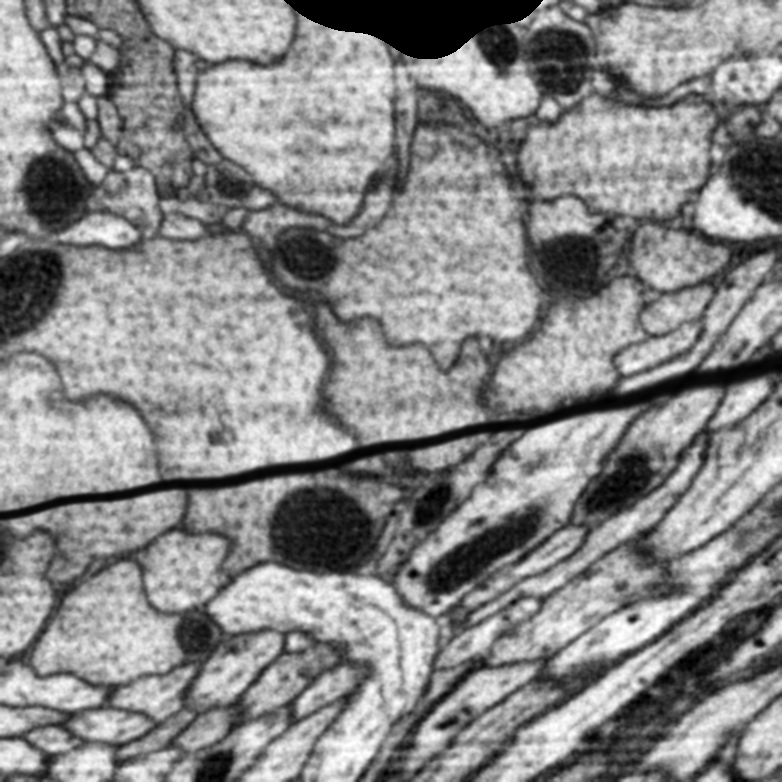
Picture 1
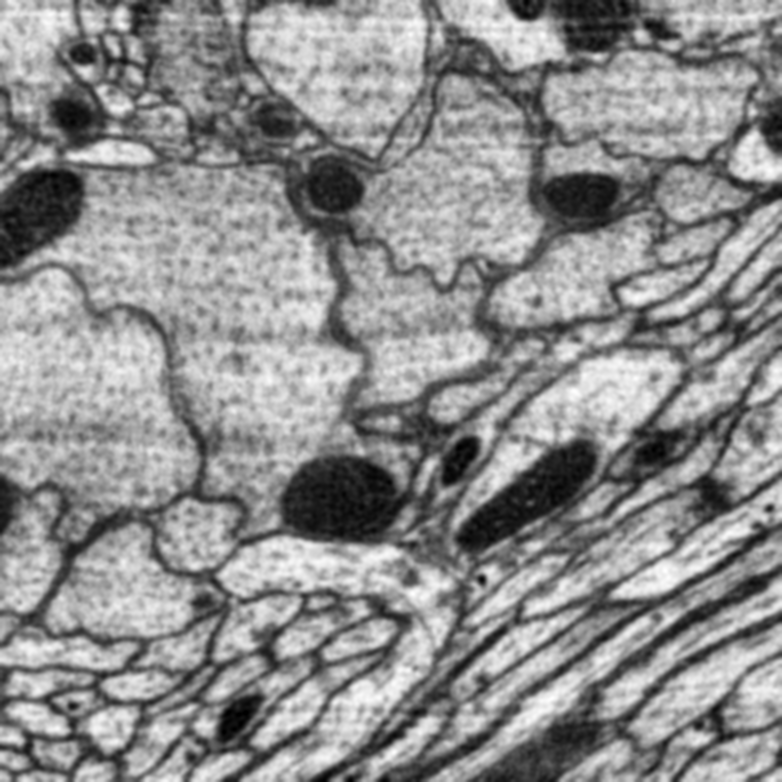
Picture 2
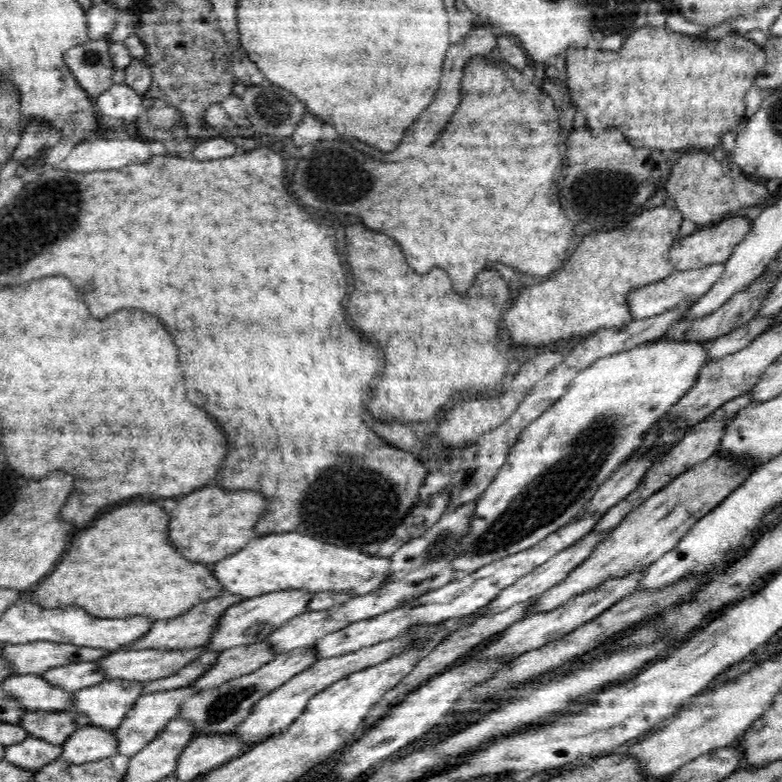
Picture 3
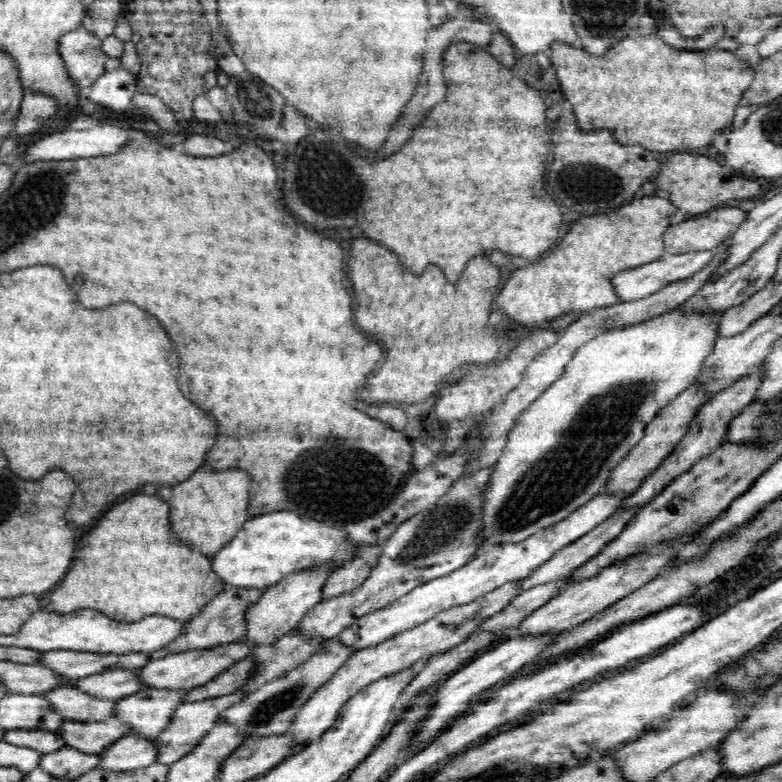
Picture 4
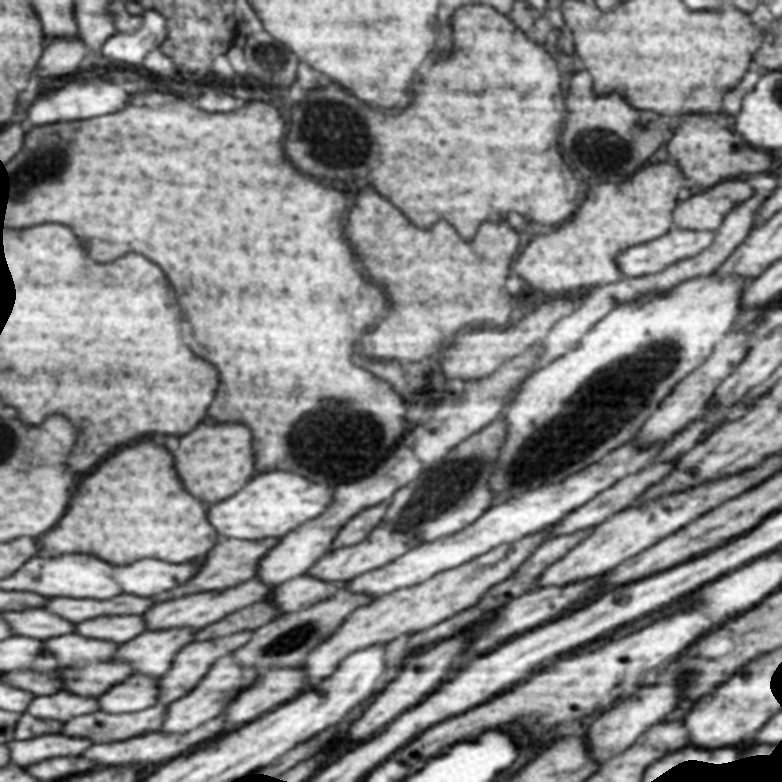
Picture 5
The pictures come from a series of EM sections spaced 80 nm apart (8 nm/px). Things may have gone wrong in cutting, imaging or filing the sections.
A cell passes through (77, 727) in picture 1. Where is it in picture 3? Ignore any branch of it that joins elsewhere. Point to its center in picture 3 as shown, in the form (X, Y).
(146, 664)

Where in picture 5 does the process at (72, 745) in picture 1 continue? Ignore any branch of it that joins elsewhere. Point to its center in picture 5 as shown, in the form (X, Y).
(121, 629)

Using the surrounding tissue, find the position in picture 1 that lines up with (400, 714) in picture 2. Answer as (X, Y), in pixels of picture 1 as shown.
(388, 749)

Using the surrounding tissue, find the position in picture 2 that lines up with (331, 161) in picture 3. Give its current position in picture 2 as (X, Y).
(327, 167)

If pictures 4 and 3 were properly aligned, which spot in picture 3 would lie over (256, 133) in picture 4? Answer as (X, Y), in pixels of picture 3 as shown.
(268, 131)

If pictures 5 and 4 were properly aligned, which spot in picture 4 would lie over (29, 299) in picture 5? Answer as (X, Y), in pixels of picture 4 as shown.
(20, 344)

